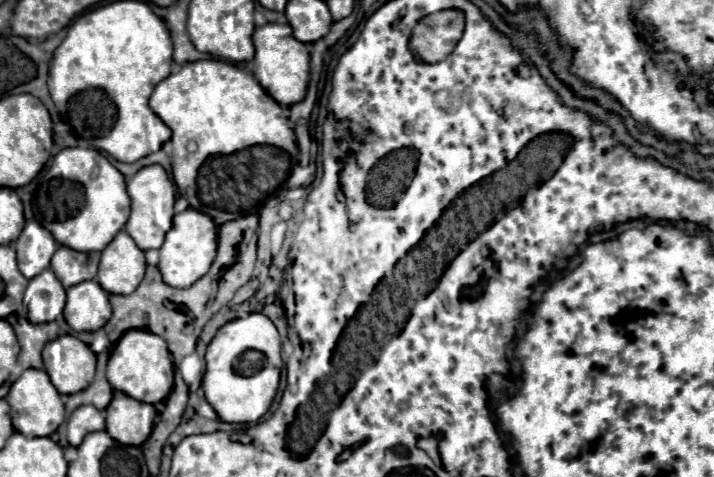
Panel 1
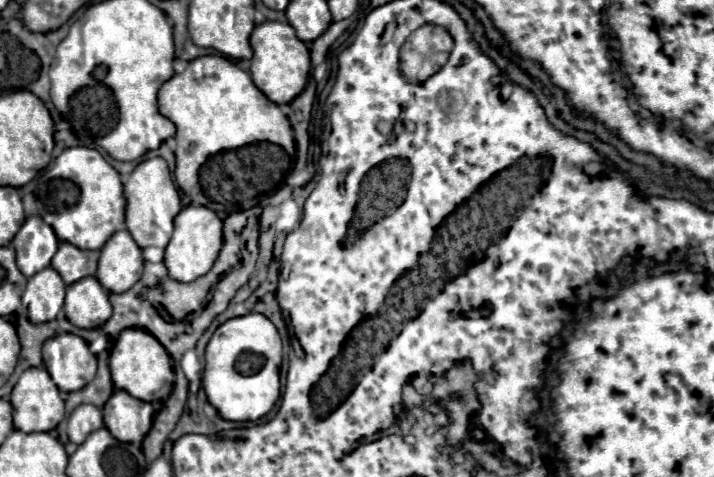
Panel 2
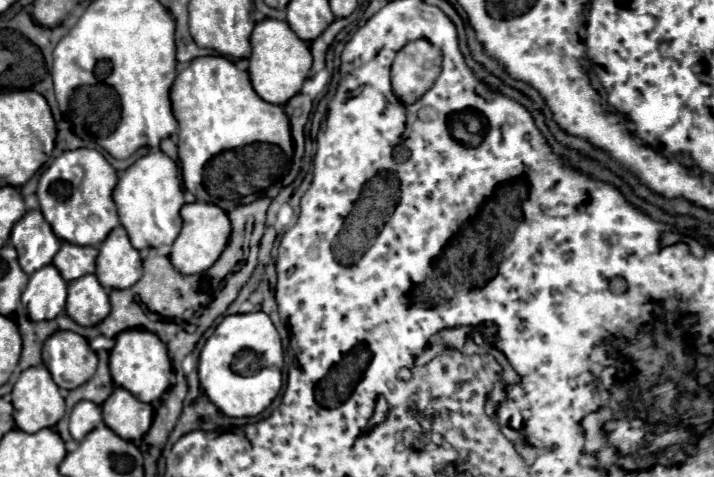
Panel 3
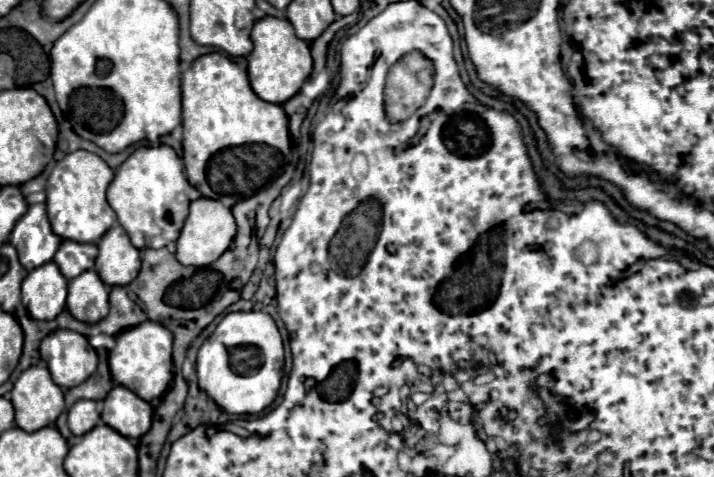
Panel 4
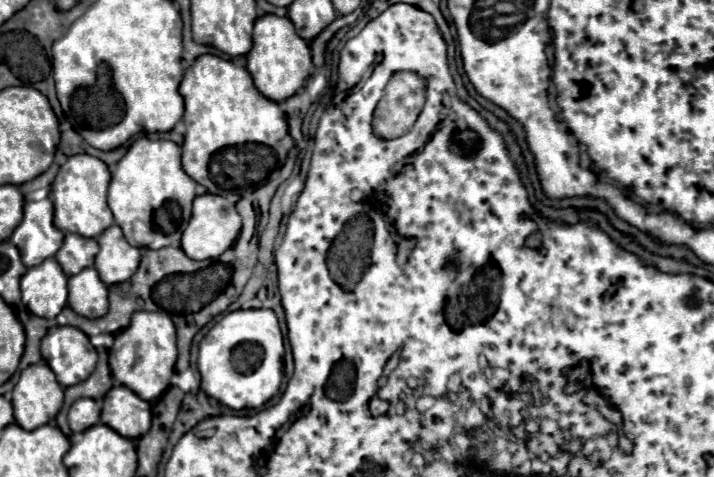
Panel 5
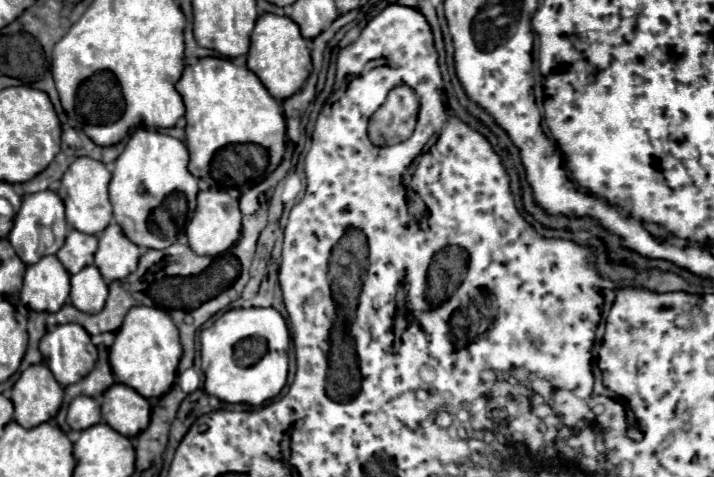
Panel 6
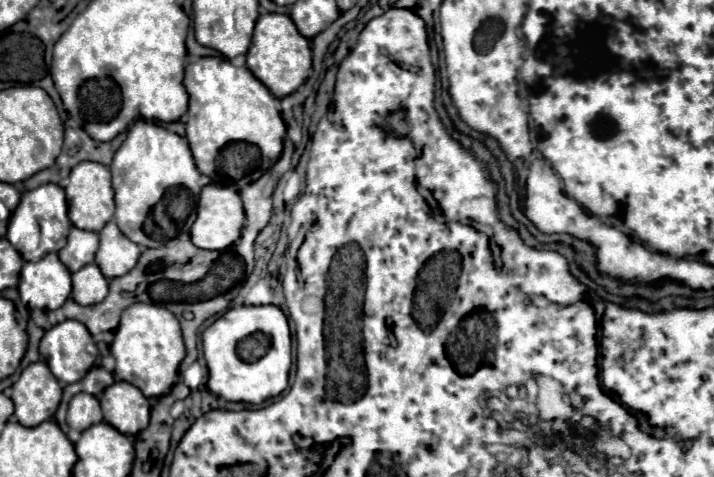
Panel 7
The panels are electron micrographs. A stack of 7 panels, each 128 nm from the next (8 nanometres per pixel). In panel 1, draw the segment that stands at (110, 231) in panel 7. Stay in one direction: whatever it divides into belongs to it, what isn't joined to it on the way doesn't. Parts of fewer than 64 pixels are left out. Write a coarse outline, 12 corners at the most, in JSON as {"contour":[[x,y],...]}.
{"contour":[[120,230],[102,250],[98,284],[132,294],[146,260]]}

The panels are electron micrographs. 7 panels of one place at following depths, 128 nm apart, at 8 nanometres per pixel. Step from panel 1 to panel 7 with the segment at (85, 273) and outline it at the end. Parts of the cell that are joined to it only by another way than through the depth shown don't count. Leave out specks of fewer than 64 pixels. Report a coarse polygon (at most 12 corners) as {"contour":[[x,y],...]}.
{"contour":[[72,228],[58,256],[70,272],[94,262],[96,232]]}

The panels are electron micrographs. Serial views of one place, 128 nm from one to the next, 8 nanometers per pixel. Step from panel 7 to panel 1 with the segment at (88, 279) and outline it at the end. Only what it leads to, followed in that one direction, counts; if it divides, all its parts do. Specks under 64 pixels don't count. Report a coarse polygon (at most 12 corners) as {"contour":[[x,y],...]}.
{"contour":[[96,280],[68,288],[64,318],[74,332],[112,316]]}

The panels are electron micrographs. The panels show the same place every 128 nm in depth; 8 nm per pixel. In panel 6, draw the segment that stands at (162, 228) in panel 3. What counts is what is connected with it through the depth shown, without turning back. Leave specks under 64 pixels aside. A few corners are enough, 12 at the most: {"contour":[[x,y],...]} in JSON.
{"contour":[[138,128],[108,188],[134,244],[168,248],[148,216],[170,192],[194,213],[199,179],[184,142]]}

